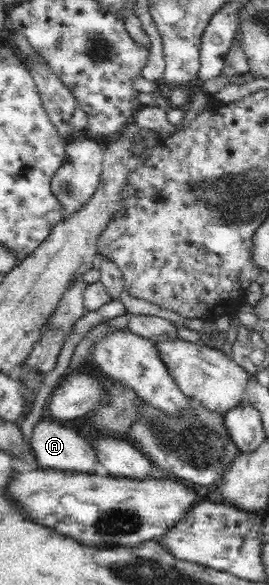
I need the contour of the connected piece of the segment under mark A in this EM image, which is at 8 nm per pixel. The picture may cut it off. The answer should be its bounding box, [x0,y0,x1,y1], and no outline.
[30,415,96,473]

